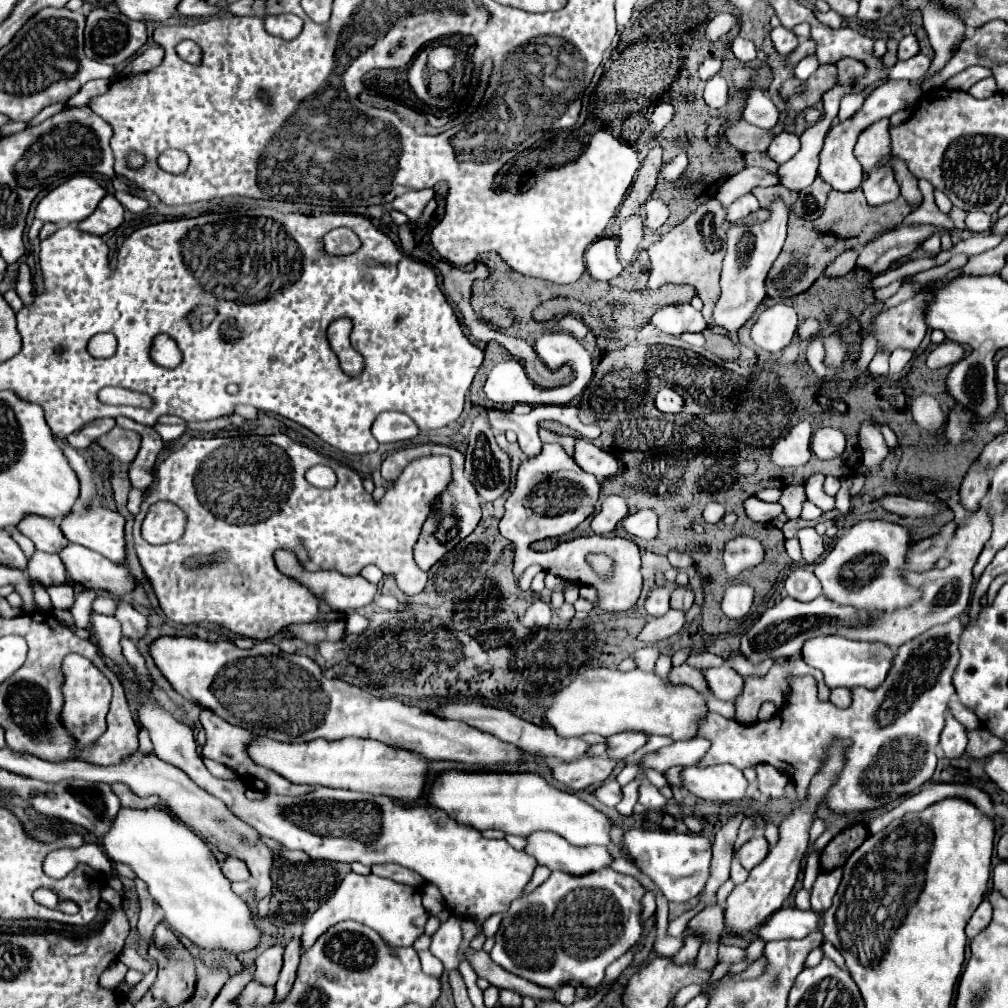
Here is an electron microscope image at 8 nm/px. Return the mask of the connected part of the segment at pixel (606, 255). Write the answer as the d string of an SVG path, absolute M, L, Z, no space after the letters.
M602 238L594 242L584 254L586 270L594 280L612 280L622 272L622 264L616 256L616 242L610 238Z

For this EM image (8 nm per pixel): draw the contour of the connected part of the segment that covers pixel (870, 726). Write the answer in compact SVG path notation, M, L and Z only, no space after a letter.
M960 618L950 620L948 624L940 624L936 628L928 628L928 632L922 632L922 636L912 638L912 642L902 644L896 648L896 656L892 660L892 668L880 684L880 688L868 690L868 688L854 688L852 704L848 708L836 708L832 702L820 702L816 698L816 680L810 676L794 678L792 680L792 696L788 700L788 706L778 710L772 720L756 722L752 726L744 726L734 720L726 720L720 714L708 712L704 720L700 720L700 732L696 736L704 736L710 742L708 752L704 754L704 760L696 768L706 768L714 764L732 764L738 770L744 770L748 766L756 764L770 764L782 774L786 774L792 782L796 782L798 800L804 800L806 788L820 768L820 762L824 760L824 750L834 738L850 738L852 746L846 752L846 766L842 774L838 776L838 782L828 792L828 806L834 812L856 812L866 808L878 808L886 806L892 800L914 794L922 788L924 782L928 782L936 768L936 744L940 738L940 732L944 728L944 712L948 708L948 702L952 694L956 692L952 688L952 670L956 670L956 664L960 660L960 632L964 630L964 624Z

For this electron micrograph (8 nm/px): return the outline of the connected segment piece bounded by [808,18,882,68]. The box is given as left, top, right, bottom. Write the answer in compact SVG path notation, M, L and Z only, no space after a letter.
M816 18L810 24L810 40L816 42L816 56L820 64L836 64L842 58L862 60L868 68L882 68L880 58L872 56L873 40L852 28L832 30Z

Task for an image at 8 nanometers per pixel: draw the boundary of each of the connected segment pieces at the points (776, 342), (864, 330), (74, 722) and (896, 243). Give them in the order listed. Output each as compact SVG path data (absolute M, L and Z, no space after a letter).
M774 304L766 308L752 326L752 340L766 352L780 352L786 348L798 328L796 310L788 304Z
M918 294L912 300L906 300L894 308L882 310L874 316L860 316L860 342L868 336L874 334L878 348L880 350L896 350L896 348L906 348L914 352L920 342L926 336L926 326L924 326L924 316L922 316L922 306L924 306L926 296Z
M68 654L64 658L64 708L62 708L62 724L70 732L70 736L76 740L80 748L90 748L106 728L106 714L108 714L108 704L112 696L112 686L108 678L84 656L80 654Z
M900 226L892 232L886 232L878 240L858 248L856 268L868 268L868 272L880 274L898 258L910 256L934 232L940 234L946 230L936 226Z

